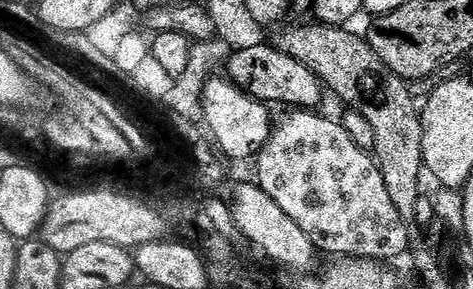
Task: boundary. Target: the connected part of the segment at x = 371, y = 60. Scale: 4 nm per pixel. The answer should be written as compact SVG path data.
M275 25L269 29L266 36L266 43L288 56L294 58L296 62L304 64L308 70L317 76L322 84L330 89L345 103L344 106L356 110L366 118L367 122L374 129L375 148L372 151L381 170L381 177L384 178L384 186L387 187L391 201L395 203L396 210L400 213L406 227L416 226L415 203L422 195L420 188L420 178L424 176L424 165L422 162L423 150L423 126L421 113L418 104L414 102L411 88L407 81L400 79L394 72L388 70L380 58L372 51L369 41L362 39L350 32L351 29L337 25L304 26L286 30L283 25Z

